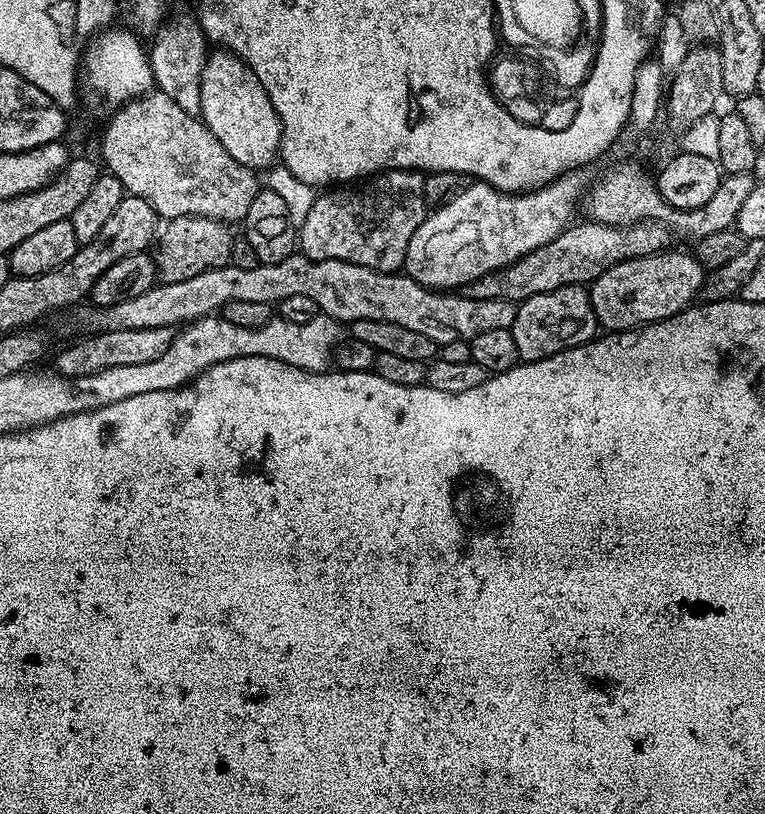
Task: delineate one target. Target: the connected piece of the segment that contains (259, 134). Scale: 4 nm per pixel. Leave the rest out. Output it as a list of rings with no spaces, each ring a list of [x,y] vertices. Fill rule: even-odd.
[[[213,51],[204,61],[199,117],[214,134],[214,138],[226,146],[226,154],[230,154],[234,162],[242,162],[242,166],[253,170],[267,170],[277,163],[280,154],[278,114],[262,82],[258,82],[243,60],[230,51]]]

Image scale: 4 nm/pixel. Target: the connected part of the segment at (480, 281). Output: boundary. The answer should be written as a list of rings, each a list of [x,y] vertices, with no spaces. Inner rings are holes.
[[[591,218],[585,221],[585,224],[573,223],[562,234],[558,234],[558,238],[546,242],[546,246],[538,246],[538,250],[526,254],[518,262],[478,278],[470,285],[471,296],[479,300],[519,302],[526,298],[534,298],[534,294],[558,290],[562,286],[591,286],[615,264],[643,256],[657,256],[658,253],[669,251],[673,247],[673,229],[667,228],[657,220],[618,225],[598,224]]]

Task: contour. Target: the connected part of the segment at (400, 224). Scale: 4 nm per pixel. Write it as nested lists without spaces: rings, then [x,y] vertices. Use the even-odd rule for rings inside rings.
[[[392,168],[389,172],[378,172],[367,182],[355,186],[336,186],[319,193],[310,206],[310,214],[298,226],[298,248],[310,260],[341,260],[358,266],[373,268],[375,272],[399,273],[404,267],[406,250],[414,230],[424,220],[425,173],[411,172],[409,168]]]

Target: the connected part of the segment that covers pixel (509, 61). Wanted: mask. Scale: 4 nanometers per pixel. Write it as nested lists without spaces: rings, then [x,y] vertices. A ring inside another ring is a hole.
[[[493,7],[492,17],[494,18],[492,41],[504,47],[499,49],[498,59],[495,62],[489,62],[486,66],[480,67],[480,80],[484,80],[485,90],[491,90],[496,95],[496,99],[506,110],[508,120],[534,124],[542,130],[561,132],[574,104],[573,89],[558,82],[556,72],[542,66],[537,60],[527,59],[507,47],[508,32],[504,32],[504,16],[500,16],[500,11]],[[499,56],[500,61],[498,61]]]

